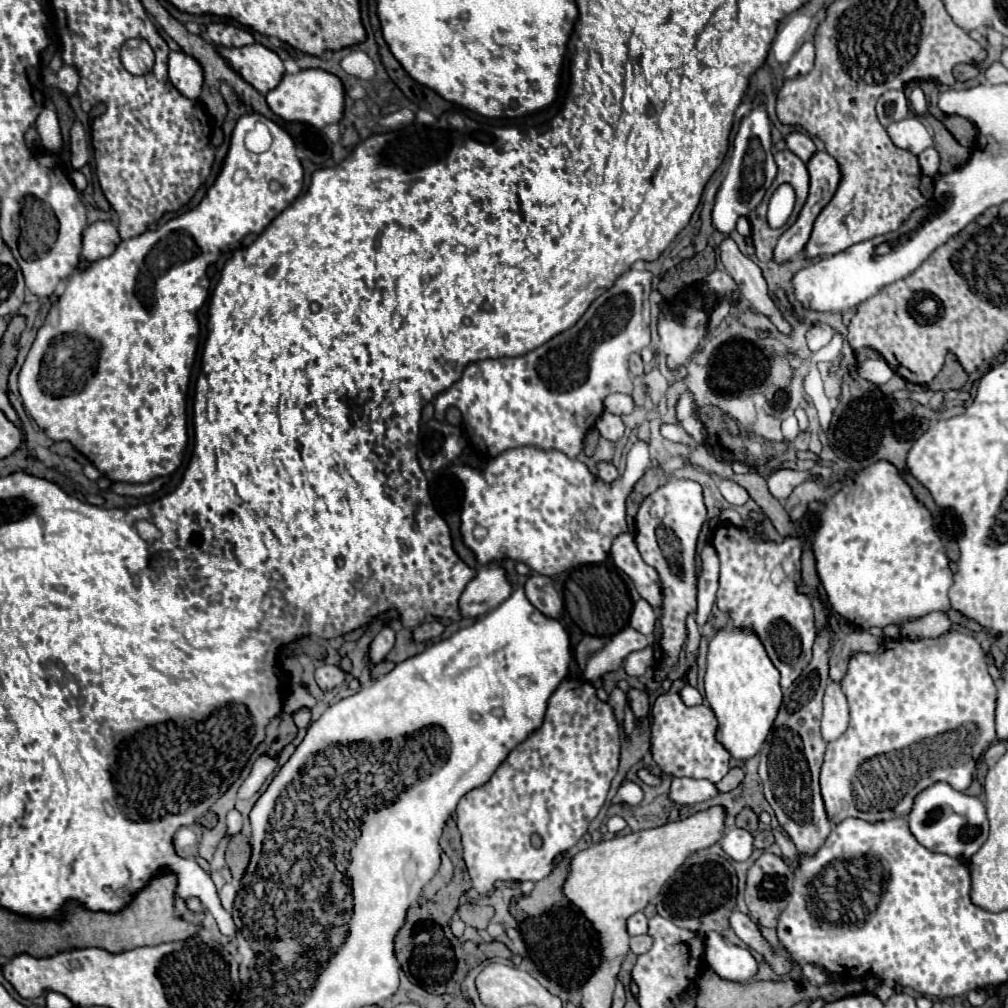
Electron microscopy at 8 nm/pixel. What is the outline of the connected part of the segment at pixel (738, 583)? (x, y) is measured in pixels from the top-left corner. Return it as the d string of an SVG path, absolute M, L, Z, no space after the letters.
M721 521L721 523L717 525L715 533L713 533L713 547L715 547L717 555L719 555L719 591L717 591L717 607L719 607L721 611L727 611L727 613L729 613L733 627L737 627L737 629L749 629L749 631L753 631L753 633L761 639L761 643L763 643L763 647L765 647L765 651L767 651L771 663L773 663L773 665L779 669L779 673L781 673L781 687L783 687L783 689L787 689L787 687L801 675L801 671L809 665L809 661L811 661L811 647L813 647L815 631L817 631L817 629L815 629L815 623L813 623L813 605L811 605L811 599L809 599L809 595L799 593L799 585L801 585L801 547L803 547L803 541L805 541L805 537L801 535L801 537L787 537L783 543L775 543L775 541L771 541L771 539L753 537L753 535L749 535L745 529L735 527L735 525L727 523L727 521Z

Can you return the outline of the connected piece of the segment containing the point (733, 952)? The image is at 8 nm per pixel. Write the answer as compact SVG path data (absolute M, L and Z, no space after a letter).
M715 931L705 935L705 961L721 979L727 981L745 983L757 973L757 961L753 955L747 949L727 943Z

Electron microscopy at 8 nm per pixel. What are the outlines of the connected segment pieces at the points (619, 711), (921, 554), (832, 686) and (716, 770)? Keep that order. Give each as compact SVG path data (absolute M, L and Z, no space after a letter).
M615 687L615 689L613 689L613 693L609 695L609 703L611 703L613 711L615 711L617 721L621 721L621 719L623 719L623 707L625 707L625 701L627 701L625 691L621 691L619 687Z
M887 461L873 463L861 473L845 477L843 489L831 497L821 511L813 551L819 579L829 595L829 605L859 629L885 627L889 623L901 625L903 621L949 609L947 591L953 583L953 573L949 569L943 543L935 533L933 517L927 507L915 499L899 471Z
M829 681L823 697L823 719L821 719L821 733L825 741L835 741L841 737L849 723L849 707L847 699L841 691L837 681Z
M687 675L675 679L671 689L659 695L651 707L651 755L663 775L671 777L689 777L689 779L707 779L721 781L729 771L729 755L725 747L715 739L717 719L707 705L687 707L679 691L687 685Z

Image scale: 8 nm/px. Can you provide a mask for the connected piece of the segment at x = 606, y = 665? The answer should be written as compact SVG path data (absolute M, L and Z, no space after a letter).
M631 627L619 631L619 635L611 637L603 649L599 649L591 655L582 678L594 683L603 674L617 671L630 653L641 651L643 647L647 647L647 643L649 643L649 637L645 637L643 633L639 633Z

